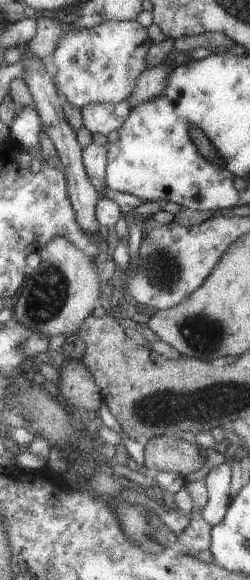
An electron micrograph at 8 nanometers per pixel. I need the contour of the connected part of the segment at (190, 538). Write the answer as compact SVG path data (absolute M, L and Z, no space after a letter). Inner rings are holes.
M194 509L191 522L176 538L185 554L195 557L198 553L211 547L212 527L202 518L201 511Z

